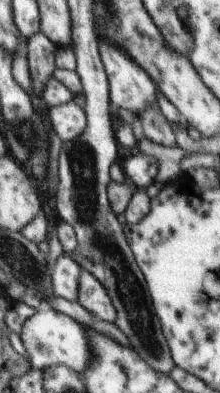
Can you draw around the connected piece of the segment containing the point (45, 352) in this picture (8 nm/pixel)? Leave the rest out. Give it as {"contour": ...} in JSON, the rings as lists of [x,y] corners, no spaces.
{"contour":[[[43,307],[25,322],[20,338],[33,369],[41,371],[55,365],[65,365],[81,375],[92,362],[92,348],[87,334],[86,328],[74,318],[52,308]]]}

